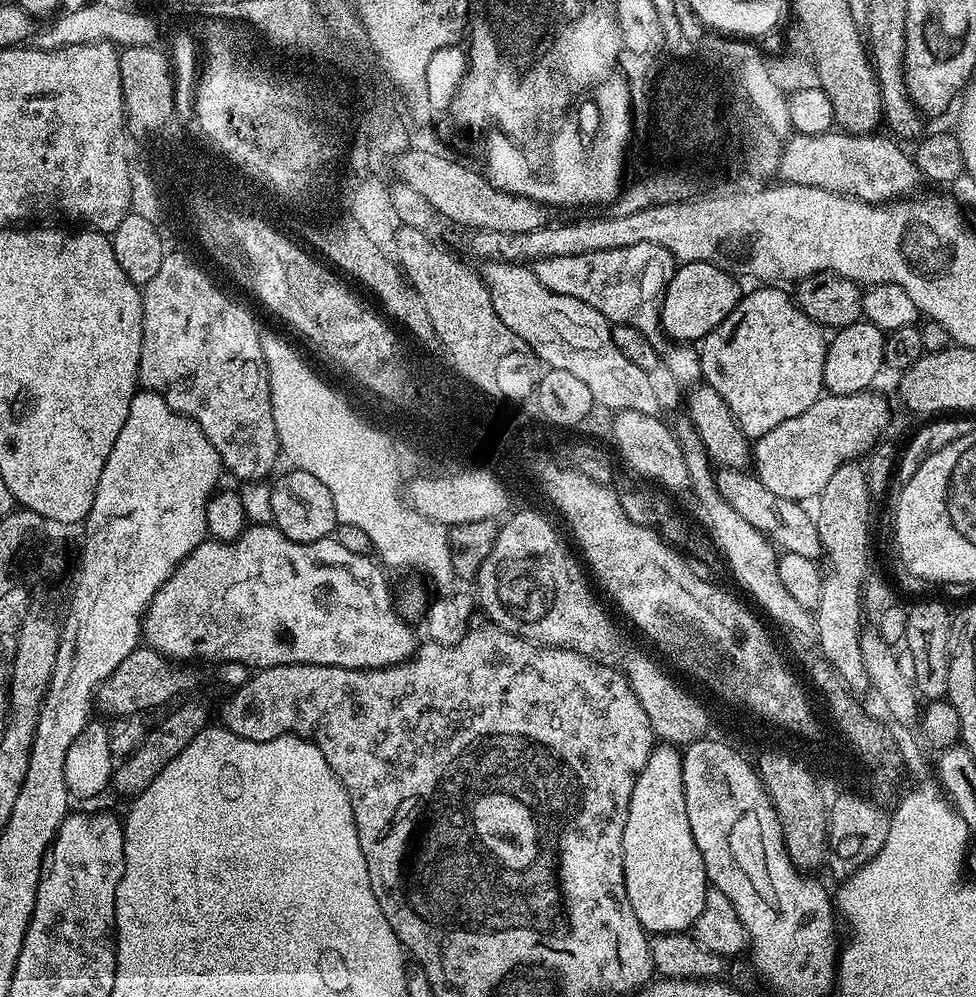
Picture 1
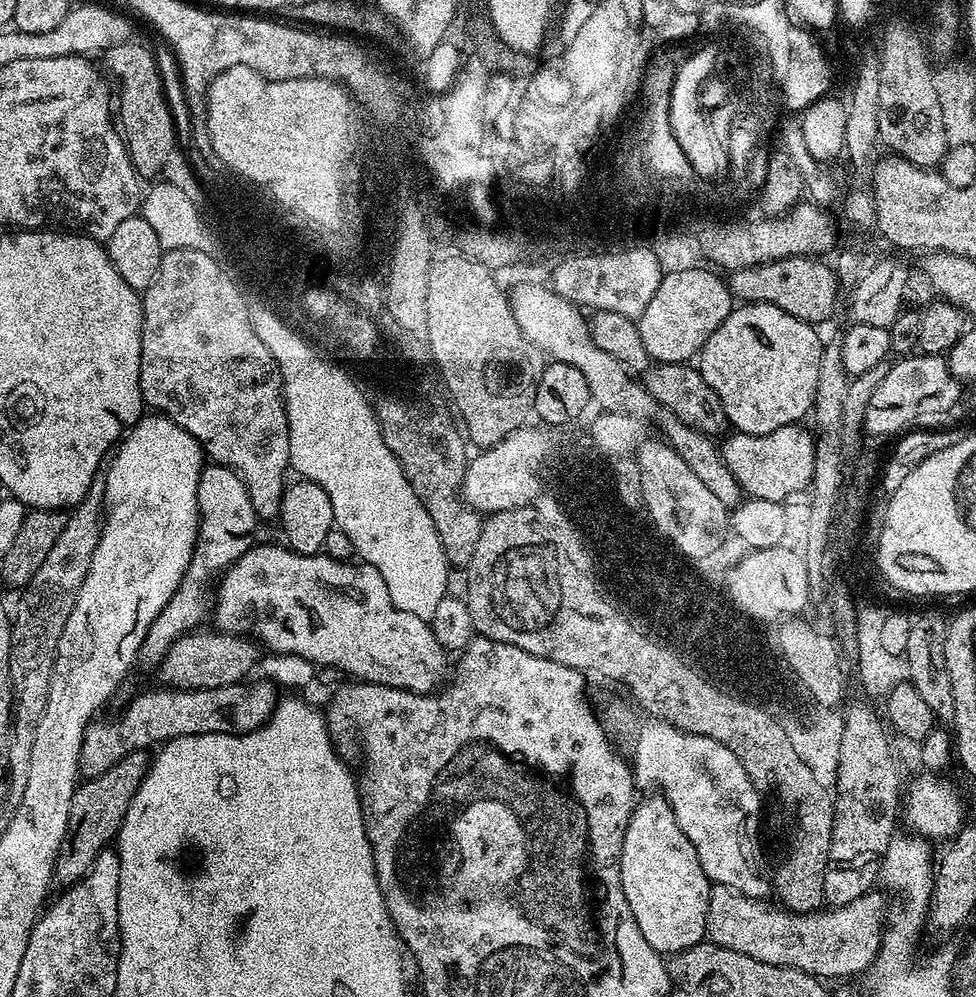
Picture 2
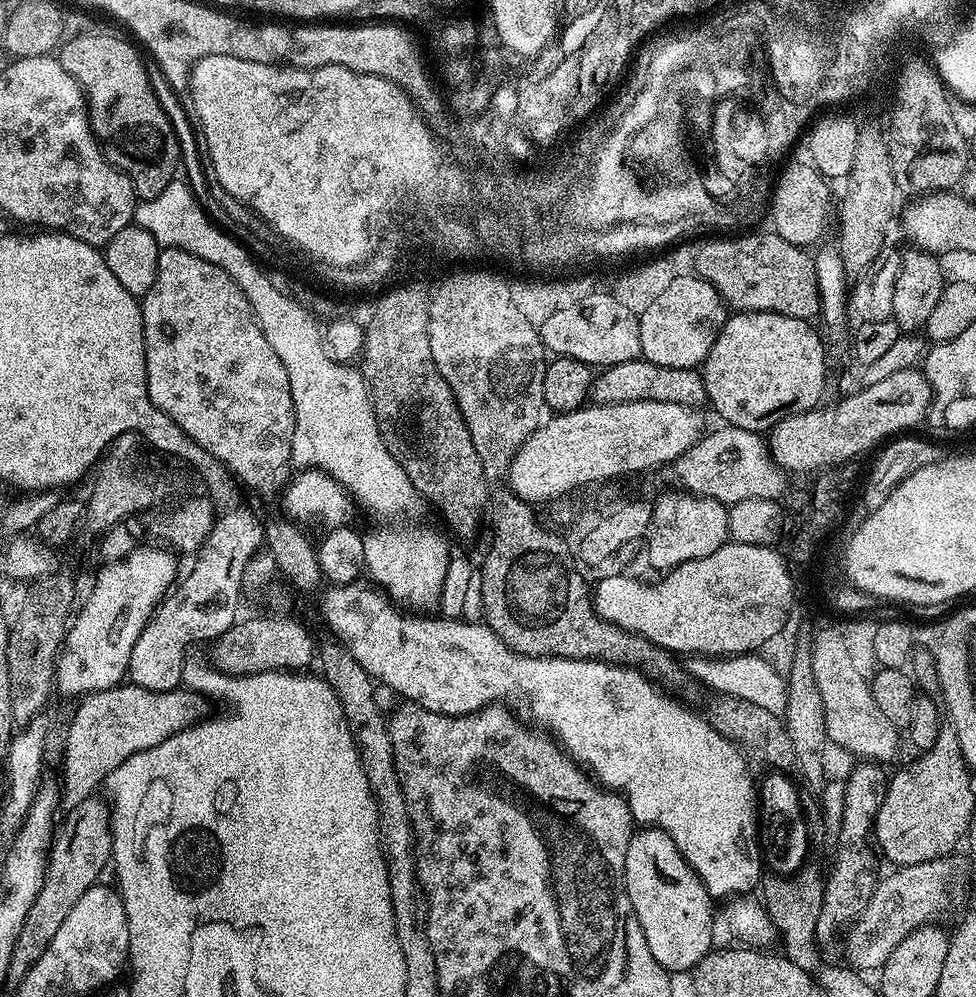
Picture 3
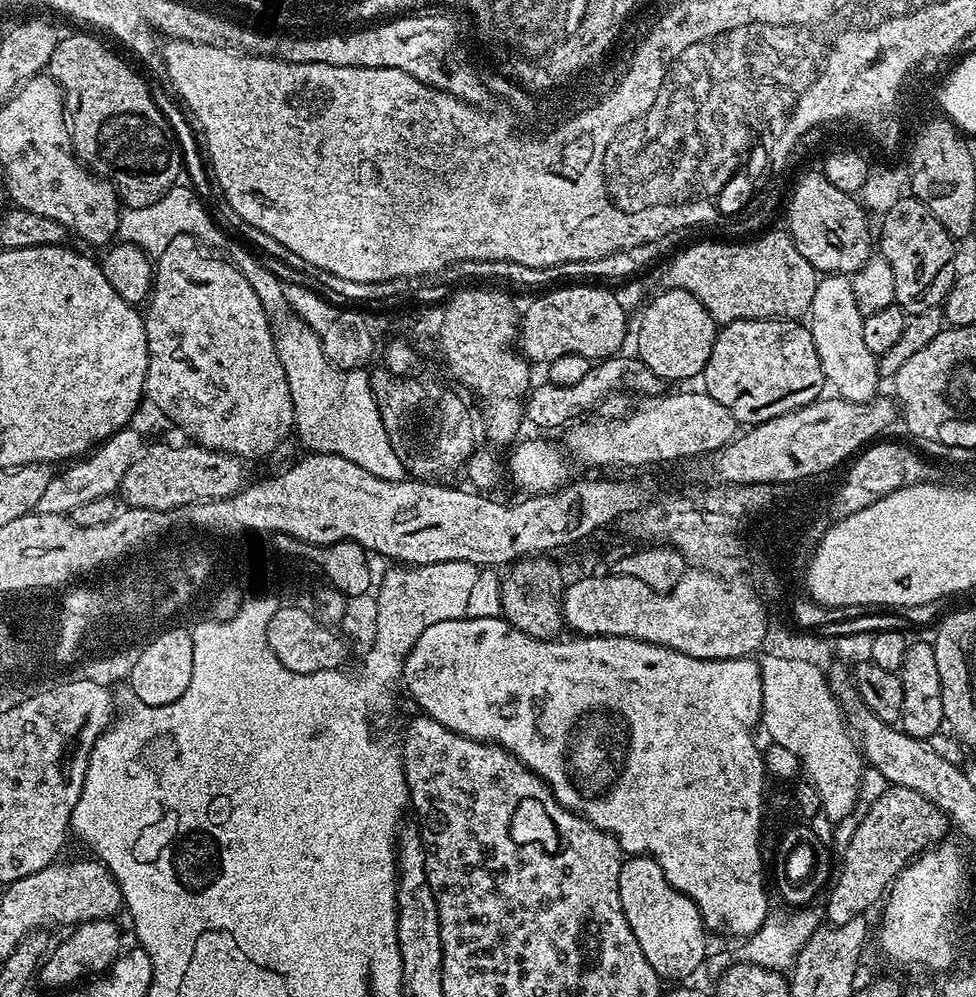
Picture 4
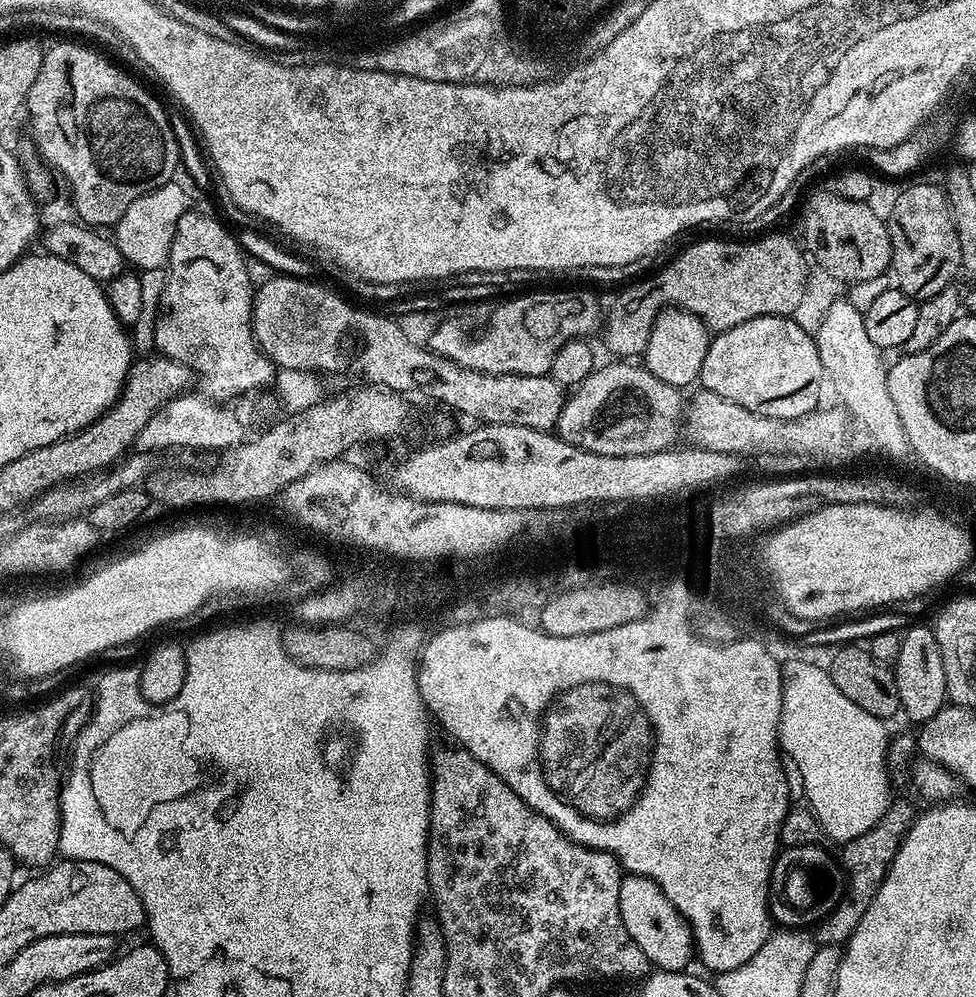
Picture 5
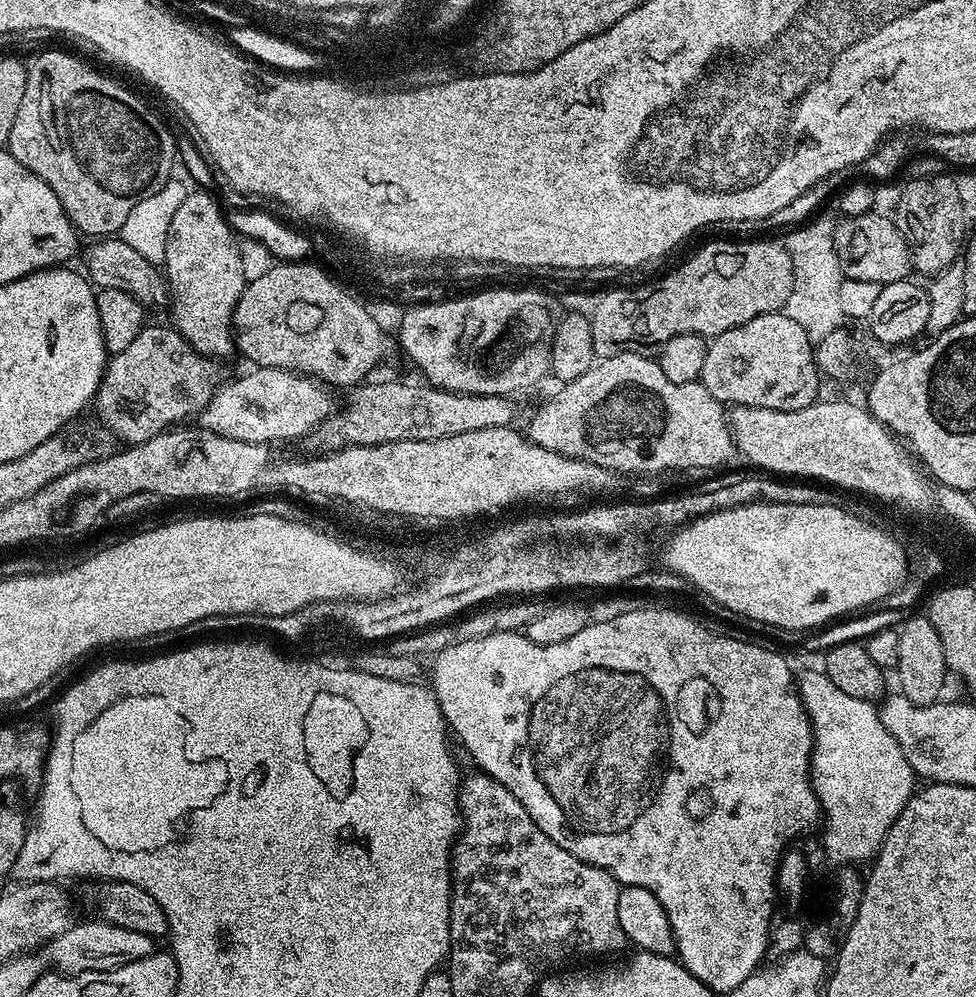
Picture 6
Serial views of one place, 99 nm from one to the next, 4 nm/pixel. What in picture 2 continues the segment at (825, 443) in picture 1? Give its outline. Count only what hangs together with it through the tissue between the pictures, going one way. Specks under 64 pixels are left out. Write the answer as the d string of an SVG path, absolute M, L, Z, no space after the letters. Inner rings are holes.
M787 424L770 434L746 434L733 431L719 445L721 459L740 484L741 493L754 499L787 501L787 496L800 492L812 483L815 464L813 433L800 424Z

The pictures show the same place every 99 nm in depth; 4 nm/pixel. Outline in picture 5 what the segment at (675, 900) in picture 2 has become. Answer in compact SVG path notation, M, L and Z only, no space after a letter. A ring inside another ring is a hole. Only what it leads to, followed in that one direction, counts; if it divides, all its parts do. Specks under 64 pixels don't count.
M625 875L618 890L618 910L626 926L626 934L638 942L638 950L646 954L649 965L662 972L683 972L694 960L692 927L686 923L684 916L662 894L662 890L653 880L645 876Z

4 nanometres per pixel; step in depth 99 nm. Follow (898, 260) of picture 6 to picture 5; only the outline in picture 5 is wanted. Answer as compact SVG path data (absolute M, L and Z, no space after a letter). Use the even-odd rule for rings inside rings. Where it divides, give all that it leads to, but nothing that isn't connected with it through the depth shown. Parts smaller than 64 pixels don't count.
M835 191L816 192L805 199L804 240L811 259L821 264L825 273L833 276L841 285L851 286L870 278L885 275L892 266L892 243L885 220L878 218L867 202L850 202L837 196Z

